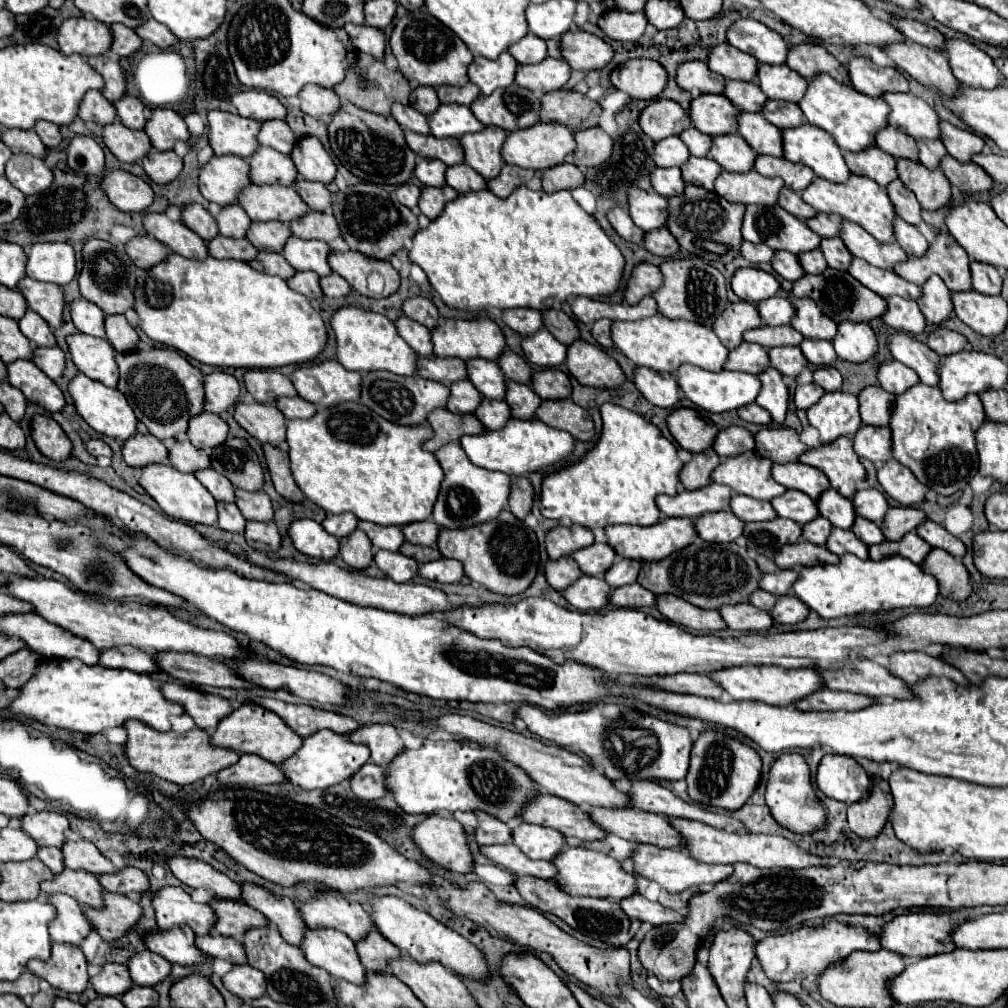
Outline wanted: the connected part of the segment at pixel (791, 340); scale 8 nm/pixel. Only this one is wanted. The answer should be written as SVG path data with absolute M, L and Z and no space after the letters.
M762 326L756 330L748 330L744 334L744 340L762 344L766 348L774 348L774 346L800 346L804 336L796 332L792 326L774 326L774 328Z

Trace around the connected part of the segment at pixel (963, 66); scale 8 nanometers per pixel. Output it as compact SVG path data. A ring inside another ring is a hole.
M948 40L944 52L948 54L954 76L962 84L982 90L992 90L1006 84L1006 78L996 68L994 60L976 46L964 40Z

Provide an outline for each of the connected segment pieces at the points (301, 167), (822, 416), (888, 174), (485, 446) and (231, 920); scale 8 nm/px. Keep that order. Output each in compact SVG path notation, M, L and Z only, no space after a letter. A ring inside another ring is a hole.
M306 136L300 140L300 144L296 144L292 152L292 160L300 172L300 178L310 182L332 184L338 174L338 168L330 158L330 154L312 136Z
M826 392L824 398L814 404L814 408L808 410L808 422L820 432L820 444L830 444L840 436L854 436L860 426L860 412L858 412L858 398L852 394L844 394L844 392Z
M868 148L866 152L844 152L850 170L858 176L866 176L886 188L898 178L894 156L882 152L880 148Z
M512 418L502 430L486 432L480 436L462 436L460 446L476 466L504 472L514 480L538 470L558 470L574 452L574 438L564 430L556 430L548 424L542 424L538 418L528 422Z
M222 900L222 902L216 902L212 908L218 912L218 924L214 930L222 936L242 940L246 930L268 926L266 916L262 916L256 908L248 904L240 904L234 900Z

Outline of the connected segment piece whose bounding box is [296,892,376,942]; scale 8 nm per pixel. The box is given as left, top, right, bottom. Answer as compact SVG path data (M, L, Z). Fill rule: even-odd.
M318 894L306 904L296 904L310 928L334 928L348 934L354 942L364 940L376 930L372 914L362 904L344 898L342 894Z

